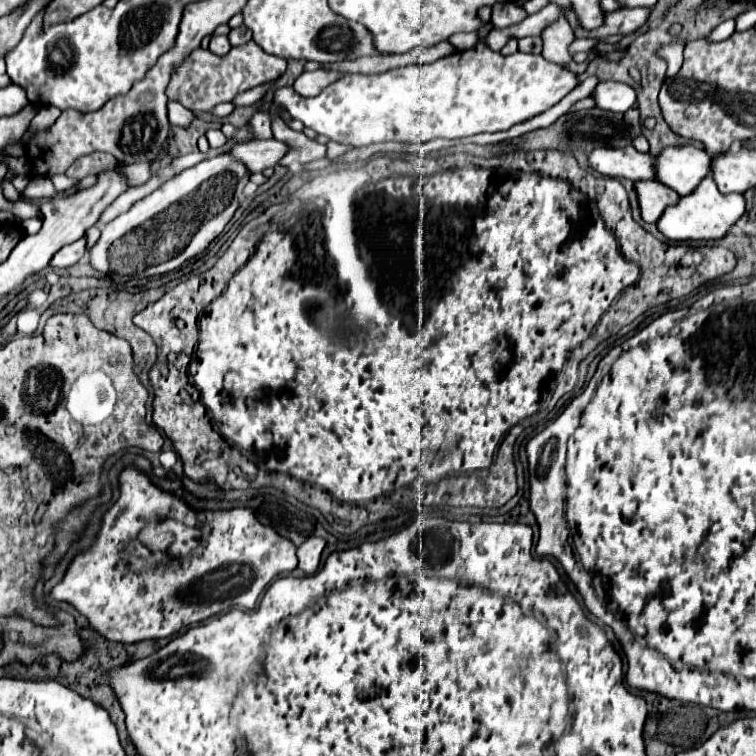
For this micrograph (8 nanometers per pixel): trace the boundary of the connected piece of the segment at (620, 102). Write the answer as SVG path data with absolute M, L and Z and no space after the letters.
M606 81L594 87L592 99L598 109L612 111L612 113L624 113L636 103L636 91L630 85Z

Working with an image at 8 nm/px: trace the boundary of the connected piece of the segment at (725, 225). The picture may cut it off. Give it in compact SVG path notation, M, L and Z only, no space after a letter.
M704 177L698 183L698 189L694 189L694 193L682 195L676 205L670 205L664 209L656 227L666 239L672 239L672 241L720 239L736 223L736 219L740 219L744 215L744 211L746 211L746 203L744 203L744 197L740 193L722 195L722 193L718 193L714 179Z

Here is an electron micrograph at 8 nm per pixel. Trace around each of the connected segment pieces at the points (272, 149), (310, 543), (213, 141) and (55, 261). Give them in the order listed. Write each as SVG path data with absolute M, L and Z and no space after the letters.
M252 139L252 141L234 143L226 155L234 157L236 161L242 161L246 165L246 169L250 169L254 173L254 171L264 171L268 167L276 167L288 151L290 151L290 147L284 141Z
M308 537L308 541L304 541L298 549L296 549L296 557L298 557L298 567L304 573L316 573L318 565L320 565L320 553L324 549L326 541L320 537Z
M210 129L210 131L206 133L206 137L208 137L208 143L210 143L212 149L220 149L220 147L226 145L226 137L222 135L220 129Z
M80 237L78 241L64 245L50 261L50 265L54 267L70 267L74 263L80 261L80 257L86 253L86 237Z

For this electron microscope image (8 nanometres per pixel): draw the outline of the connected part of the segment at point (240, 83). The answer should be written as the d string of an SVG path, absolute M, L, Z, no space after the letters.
M254 41L232 47L230 53L224 57L214 55L208 49L194 49L194 53L190 53L190 57L186 57L186 61L182 61L182 65L178 65L178 69L172 73L172 79L166 85L166 95L172 101L180 101L192 113L208 113L214 105L232 101L238 93L262 83L270 83L278 79L284 71L286 59L264 53L264 49L258 47Z

